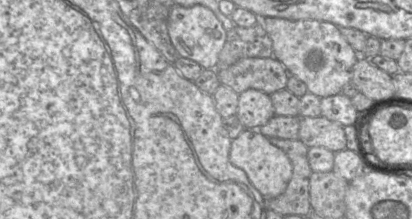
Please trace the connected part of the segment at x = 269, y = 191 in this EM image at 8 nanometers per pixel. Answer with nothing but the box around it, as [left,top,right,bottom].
[229,129,292,199]

